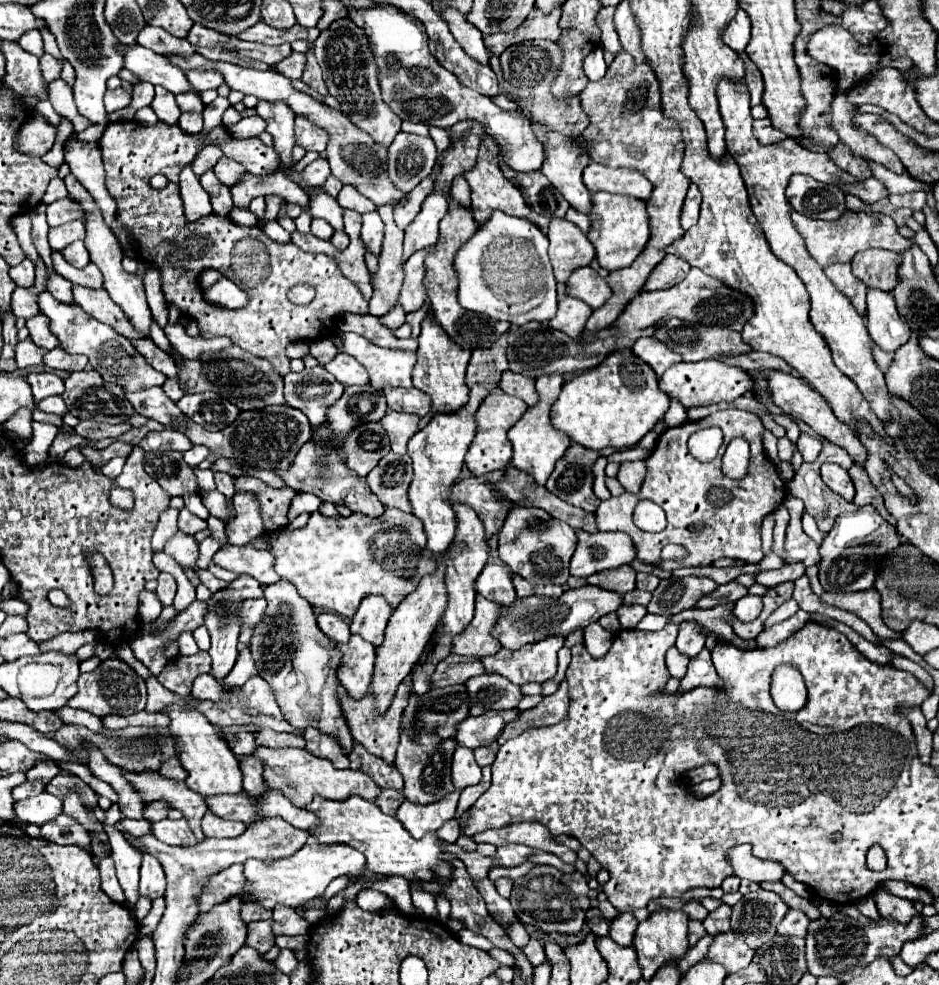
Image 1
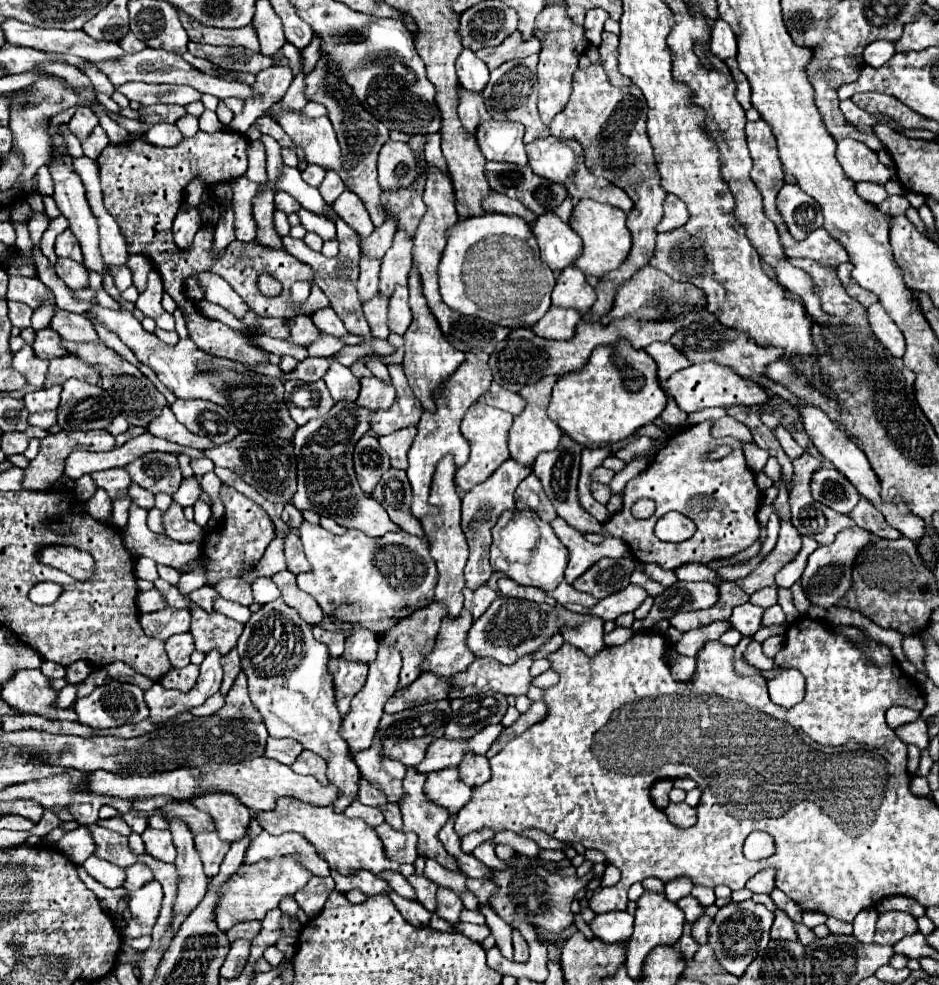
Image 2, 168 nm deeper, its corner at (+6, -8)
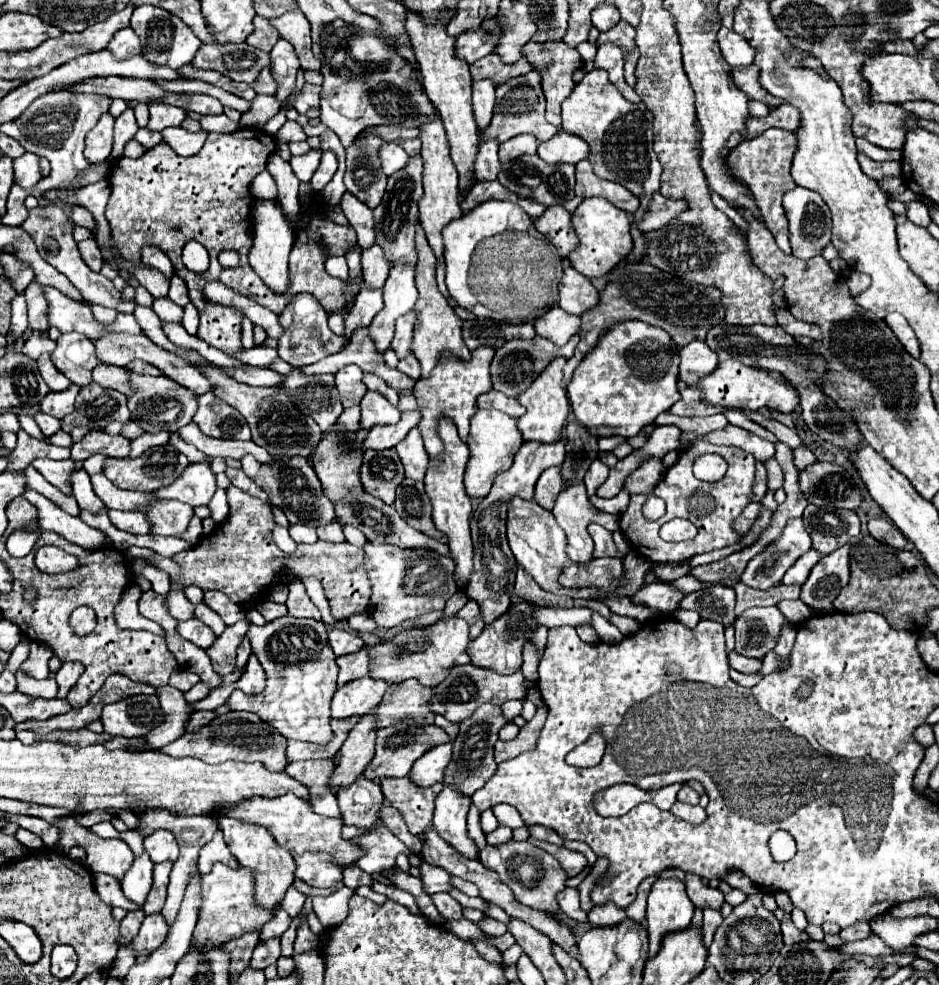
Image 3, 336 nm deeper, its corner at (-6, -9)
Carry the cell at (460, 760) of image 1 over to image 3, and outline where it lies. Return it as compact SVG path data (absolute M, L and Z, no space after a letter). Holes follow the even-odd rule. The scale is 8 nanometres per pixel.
M444 783L444 789L436 797L434 809L434 827L438 829L440 837L456 847L464 857L478 857L476 845L466 835L466 815L472 805L472 799L450 785Z

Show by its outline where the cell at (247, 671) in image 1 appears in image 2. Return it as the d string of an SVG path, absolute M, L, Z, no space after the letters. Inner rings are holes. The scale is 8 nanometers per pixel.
M214 694L214 696L208 698L202 706L192 708L190 714L192 714L192 716L210 716L210 714L214 714L216 710L220 710L222 706L224 706L224 698L222 698L220 694Z

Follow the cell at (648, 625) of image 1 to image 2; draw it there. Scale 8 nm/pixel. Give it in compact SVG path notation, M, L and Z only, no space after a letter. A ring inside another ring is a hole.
M616 626L612 632L604 634L604 644L606 644L606 646L620 646L620 644L628 642L632 636L634 636L634 632L632 632L630 628L620 628L620 626Z

